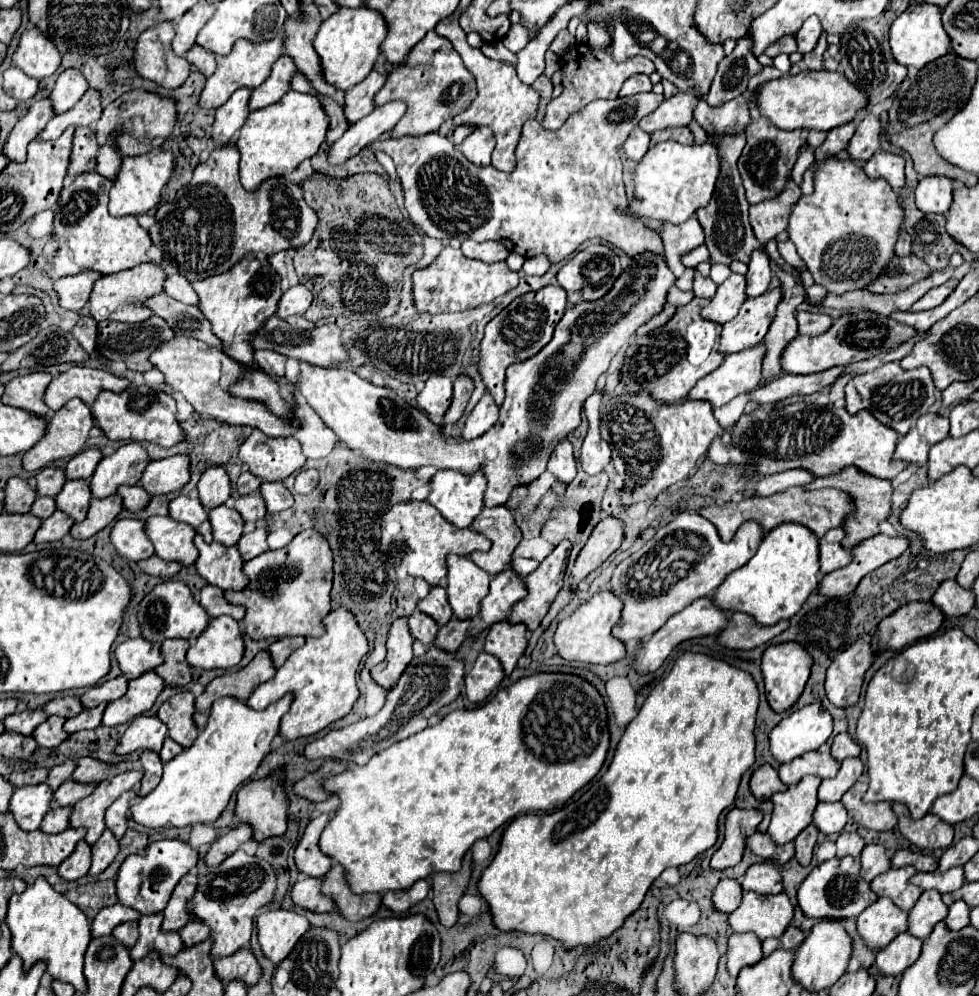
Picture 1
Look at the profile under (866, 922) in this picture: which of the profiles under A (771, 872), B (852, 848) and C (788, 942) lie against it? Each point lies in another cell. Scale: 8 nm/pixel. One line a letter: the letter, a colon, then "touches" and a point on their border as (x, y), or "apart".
A: apart
B: apart
C: apart

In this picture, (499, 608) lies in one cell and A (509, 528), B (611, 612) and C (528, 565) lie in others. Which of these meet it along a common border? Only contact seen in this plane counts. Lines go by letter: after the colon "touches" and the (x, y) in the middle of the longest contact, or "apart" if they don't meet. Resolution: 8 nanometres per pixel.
A: touches (500, 572)
B: apart
C: touches (515, 572)

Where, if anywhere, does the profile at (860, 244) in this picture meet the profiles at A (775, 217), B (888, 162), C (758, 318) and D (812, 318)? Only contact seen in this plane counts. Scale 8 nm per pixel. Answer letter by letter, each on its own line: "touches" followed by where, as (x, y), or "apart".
A: touches (791, 211)
B: touches (878, 179)
C: apart
D: apart

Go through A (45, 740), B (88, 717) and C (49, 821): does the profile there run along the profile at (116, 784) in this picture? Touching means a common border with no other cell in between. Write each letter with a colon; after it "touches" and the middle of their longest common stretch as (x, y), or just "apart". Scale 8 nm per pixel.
A: apart
B: apart
C: touches (68, 816)

